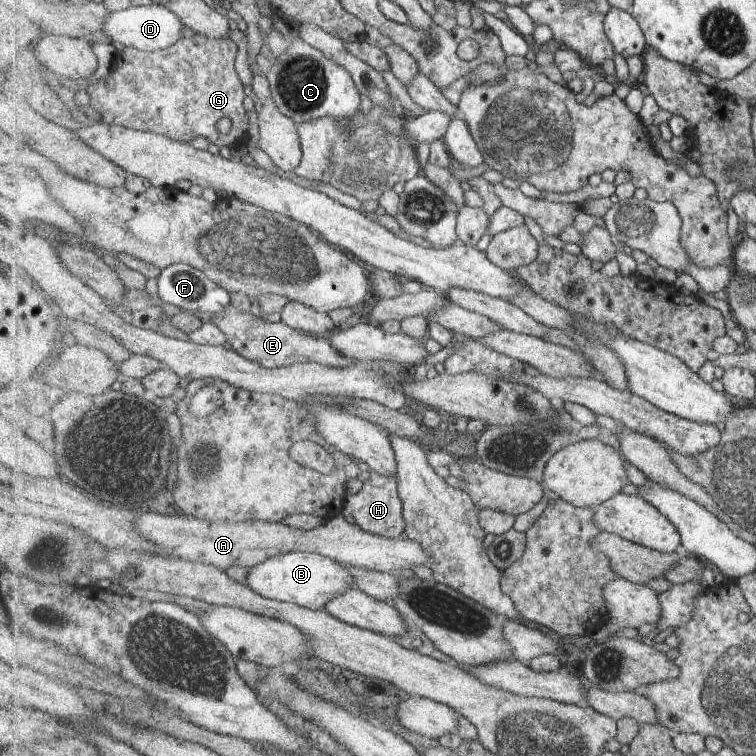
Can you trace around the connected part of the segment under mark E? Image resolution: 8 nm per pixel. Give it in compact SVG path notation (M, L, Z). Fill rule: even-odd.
M229 307L213 314L209 319L224 333L232 350L245 358L257 362L265 368L277 368L292 364L319 362L325 366L353 366L356 360L341 356L329 339L317 338L316 335L303 333L287 326L282 320L278 323L269 323L263 318L252 315L250 312L237 311Z

